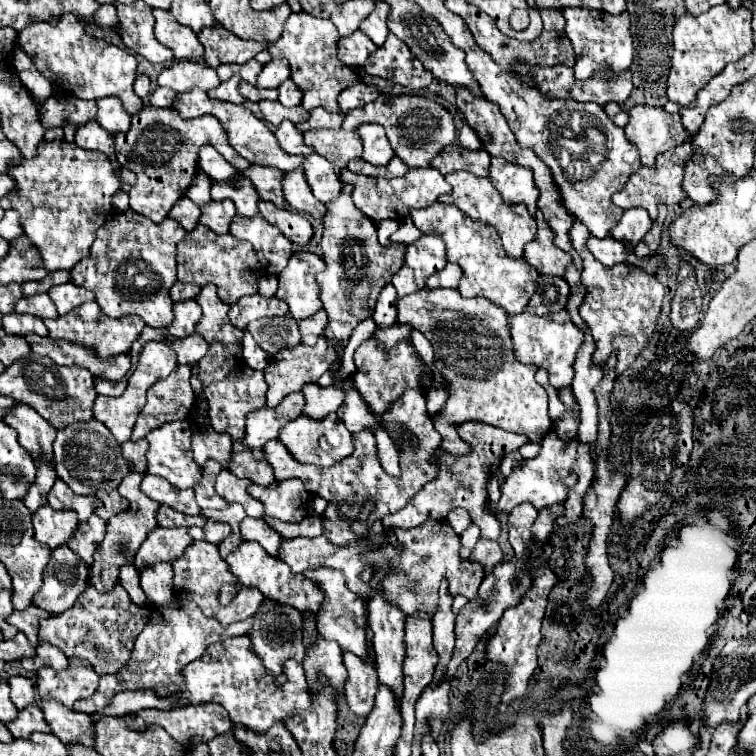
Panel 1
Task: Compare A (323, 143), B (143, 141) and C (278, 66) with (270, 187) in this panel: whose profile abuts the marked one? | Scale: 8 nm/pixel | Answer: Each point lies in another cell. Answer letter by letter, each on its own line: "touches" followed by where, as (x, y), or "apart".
A: apart
B: touches (245, 169)
C: apart

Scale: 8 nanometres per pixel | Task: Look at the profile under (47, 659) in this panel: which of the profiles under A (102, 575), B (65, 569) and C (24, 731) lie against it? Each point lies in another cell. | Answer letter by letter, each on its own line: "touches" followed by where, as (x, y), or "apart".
A: apart
B: apart
C: apart

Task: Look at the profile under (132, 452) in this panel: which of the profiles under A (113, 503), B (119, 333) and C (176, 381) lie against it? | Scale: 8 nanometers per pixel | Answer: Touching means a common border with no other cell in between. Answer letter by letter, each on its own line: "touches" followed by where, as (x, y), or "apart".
A: apart
B: apart
C: touches (137, 440)

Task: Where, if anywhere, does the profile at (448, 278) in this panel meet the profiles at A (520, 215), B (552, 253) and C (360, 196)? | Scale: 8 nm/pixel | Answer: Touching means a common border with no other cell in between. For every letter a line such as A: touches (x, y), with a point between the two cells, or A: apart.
A: apart
B: apart
C: apart

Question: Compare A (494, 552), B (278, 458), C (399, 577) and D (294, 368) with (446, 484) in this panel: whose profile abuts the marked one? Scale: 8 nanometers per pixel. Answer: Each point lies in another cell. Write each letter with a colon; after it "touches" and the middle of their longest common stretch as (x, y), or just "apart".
A: touches (489, 539)
B: touches (420, 489)
C: touches (416, 525)
D: apart

